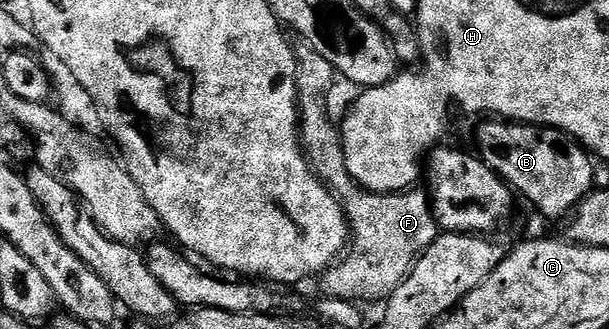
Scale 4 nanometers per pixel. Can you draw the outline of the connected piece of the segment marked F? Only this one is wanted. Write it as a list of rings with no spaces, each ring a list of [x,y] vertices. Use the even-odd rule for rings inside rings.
[[[305,49],[300,52],[297,68],[297,90],[302,100],[309,99],[313,115],[302,114],[299,119],[299,138],[305,158],[313,172],[325,182],[345,210],[349,222],[351,246],[340,261],[324,272],[325,287],[335,299],[362,301],[361,299],[388,300],[394,289],[409,275],[417,259],[437,239],[439,228],[433,215],[430,196],[418,189],[404,193],[380,195],[366,191],[353,180],[347,169],[338,128],[324,119],[325,98],[333,87],[335,72],[331,64]],[[349,255],[349,256],[348,256]],[[346,258],[346,259],[345,259]],[[345,259],[345,260],[344,260]]]

